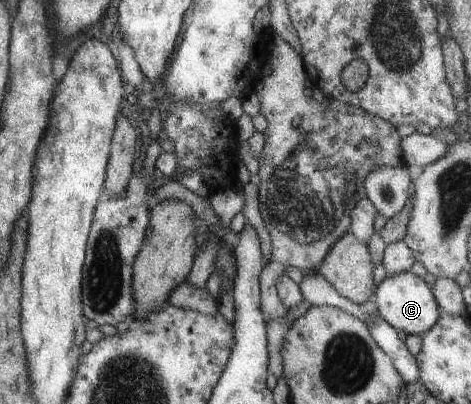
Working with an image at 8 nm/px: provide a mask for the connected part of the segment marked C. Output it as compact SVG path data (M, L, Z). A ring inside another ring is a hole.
M410 270L386 276L376 286L374 297L378 315L396 331L404 331L406 335L423 335L440 315L440 309L428 285Z

